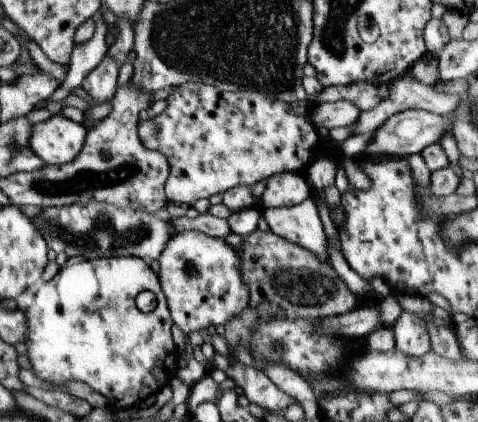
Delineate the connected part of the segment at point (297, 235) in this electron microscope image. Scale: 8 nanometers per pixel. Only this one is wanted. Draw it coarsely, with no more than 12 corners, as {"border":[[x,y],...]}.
{"border":[[313,198],[263,208],[270,232],[331,264],[328,238]]}

